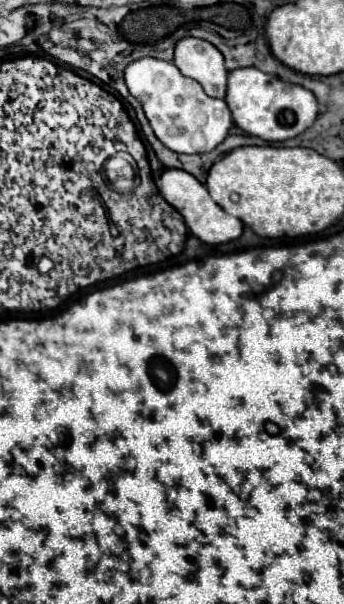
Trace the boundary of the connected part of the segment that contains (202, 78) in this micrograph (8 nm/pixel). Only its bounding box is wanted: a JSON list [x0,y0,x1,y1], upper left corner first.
[175,37,229,99]

